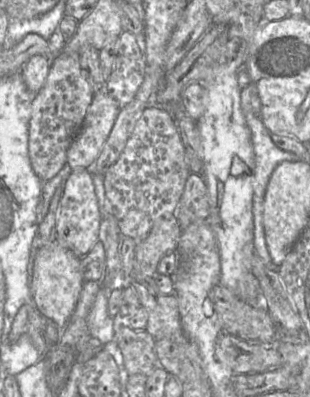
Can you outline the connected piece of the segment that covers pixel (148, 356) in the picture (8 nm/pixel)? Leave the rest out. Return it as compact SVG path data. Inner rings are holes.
M123 326L115 332L127 375L149 376L159 366L152 336L146 330L133 330Z

